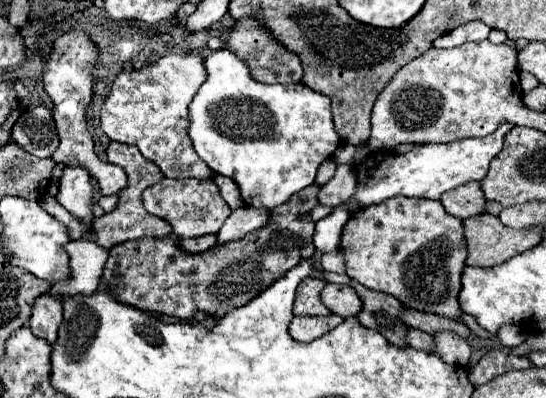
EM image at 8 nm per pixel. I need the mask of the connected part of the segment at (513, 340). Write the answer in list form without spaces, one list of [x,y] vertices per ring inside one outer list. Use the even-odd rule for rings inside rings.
[[[505,324],[498,331],[498,338],[508,348],[521,345],[526,337],[522,329],[515,324]]]

